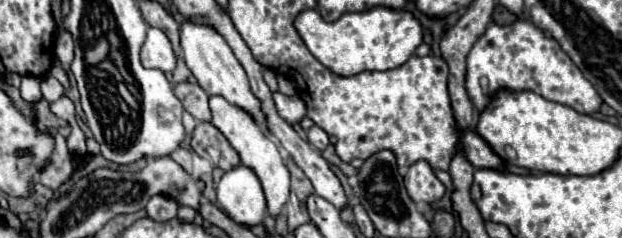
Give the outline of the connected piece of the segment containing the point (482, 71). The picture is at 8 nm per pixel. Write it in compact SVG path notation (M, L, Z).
M523 19L511 25L491 23L487 27L487 31L479 37L479 41L467 55L465 87L477 111L483 111L489 105L491 95L497 95L501 89L511 89L517 93L535 91L537 95L549 101L563 103L585 115L597 113L603 105L593 85L583 77L583 73L567 57L567 53L559 47L559 43L553 37L547 37L531 21Z

